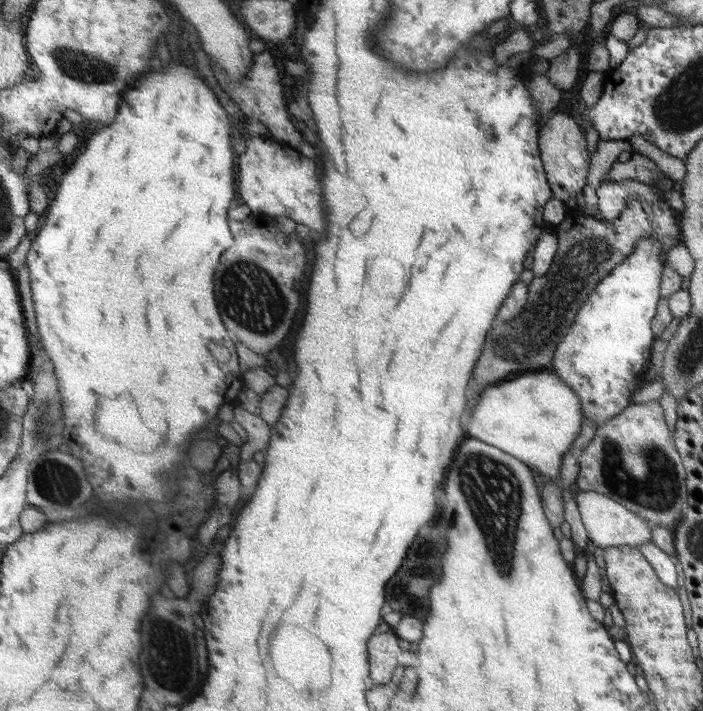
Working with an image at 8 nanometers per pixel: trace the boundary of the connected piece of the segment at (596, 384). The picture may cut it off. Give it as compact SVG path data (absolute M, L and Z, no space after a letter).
M642 238L634 246L634 251L614 268L612 273L601 280L601 284L598 284L589 301L577 314L569 334L566 334L565 340L558 345L551 370L560 375L577 392L585 418L592 420L596 428L628 408L632 394L640 386L642 362L644 368L650 364L650 348L653 348L654 342L650 322L656 317L657 306L662 298L661 283L666 264L665 256L662 255L662 242L658 238Z

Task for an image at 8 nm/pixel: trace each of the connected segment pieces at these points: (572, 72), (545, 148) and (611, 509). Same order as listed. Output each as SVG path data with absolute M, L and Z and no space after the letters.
M569 46L559 57L550 61L546 77L555 84L557 88L567 91L574 86L578 72L580 72L580 48Z
M558 112L558 116L552 115L552 118L541 127L539 150L553 197L562 201L568 200L586 186L586 174L592 155L586 150L586 138L582 134L582 128L570 116Z
M580 491L577 495L578 510L588 531L588 538L595 545L606 547L633 546L638 547L652 541L651 524L646 519L636 515L629 508L616 500L596 491Z

